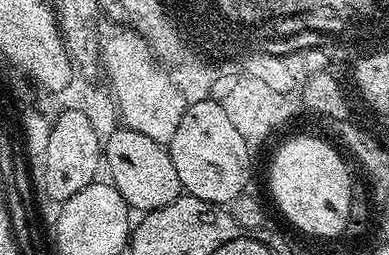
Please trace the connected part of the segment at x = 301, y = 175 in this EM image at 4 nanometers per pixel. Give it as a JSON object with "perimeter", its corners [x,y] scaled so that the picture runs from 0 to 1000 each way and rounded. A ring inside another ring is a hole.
{"perimeter":[[[761,529],[753,545],[740,545],[710,596],[699,608],[699,659],[689,671],[689,733],[699,745],[699,780],[720,808],[720,827],[763,890],[771,906],[784,906],[792,922],[815,922],[823,937],[853,937],[861,922],[882,925],[892,882],[892,851],[900,847],[902,796],[902,733],[910,706],[910,686],[895,675],[895,655],[884,643],[884,624],[841,561],[833,545],[820,545],[812,529]]]}

